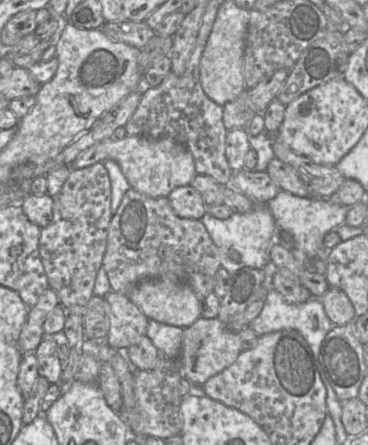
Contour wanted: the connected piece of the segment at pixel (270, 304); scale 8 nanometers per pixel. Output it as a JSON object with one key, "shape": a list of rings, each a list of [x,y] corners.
{"shape":[[[271,287],[266,297],[265,304],[260,314],[249,324],[249,326],[259,337],[279,331],[295,330],[299,332],[309,345],[315,361],[319,363],[319,354],[322,342],[327,333],[334,327],[324,311],[324,307],[318,298],[311,297],[304,303],[287,303],[283,296]]]}

